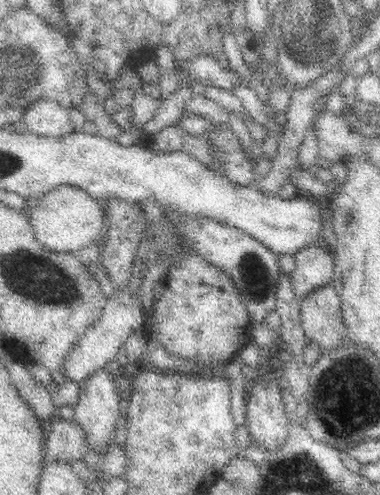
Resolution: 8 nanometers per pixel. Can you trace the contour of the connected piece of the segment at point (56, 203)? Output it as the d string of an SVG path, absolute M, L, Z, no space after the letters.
M61 186L38 198L37 205L29 212L31 214L31 224L35 230L35 237L43 246L57 252L76 252L88 245L99 243L104 239L106 231L105 205L102 201L94 199L83 189L72 186Z

